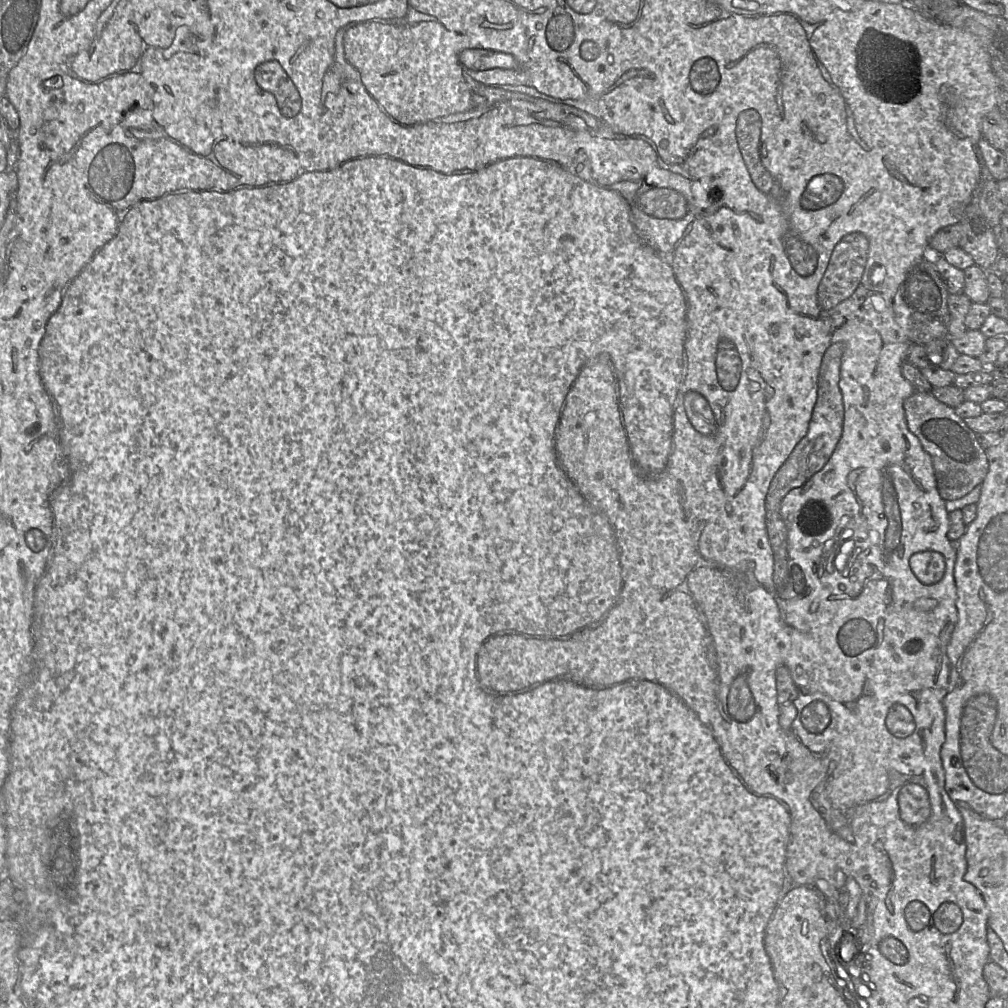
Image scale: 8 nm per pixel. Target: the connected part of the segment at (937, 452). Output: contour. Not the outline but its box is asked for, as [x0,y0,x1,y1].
[903,392,988,501]

